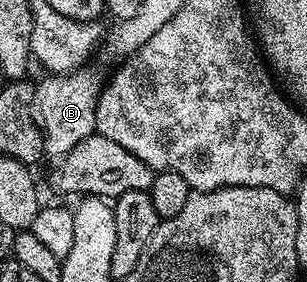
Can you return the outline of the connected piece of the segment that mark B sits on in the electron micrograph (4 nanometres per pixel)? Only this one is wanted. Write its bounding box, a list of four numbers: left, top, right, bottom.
[34,67,100,159]

